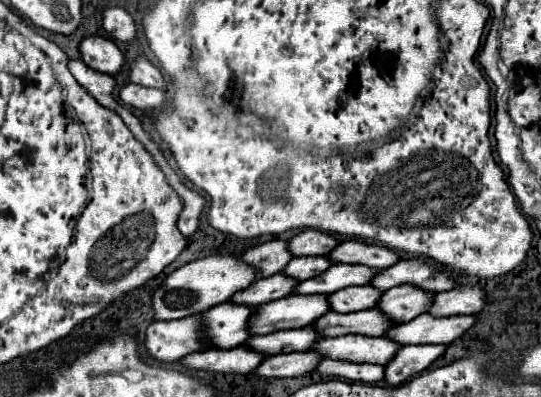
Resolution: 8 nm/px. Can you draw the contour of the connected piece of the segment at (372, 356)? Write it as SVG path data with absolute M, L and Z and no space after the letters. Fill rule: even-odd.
M342 335L334 339L318 339L310 347L310 351L328 359L376 365L386 365L398 349L400 345L386 337L366 337L366 335L346 335L346 337Z

